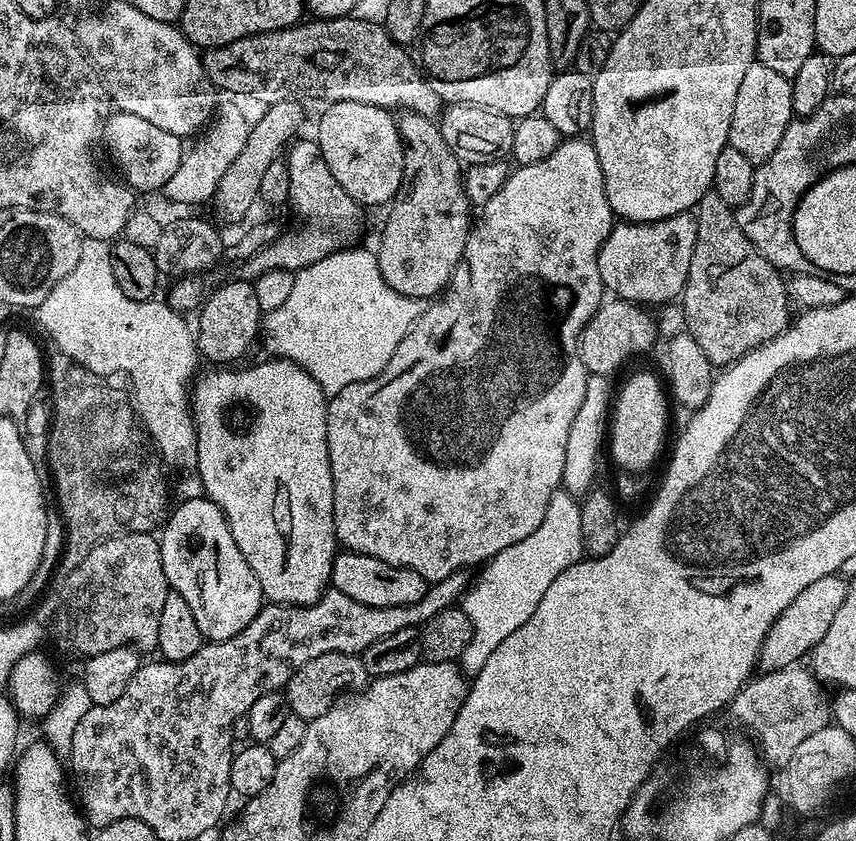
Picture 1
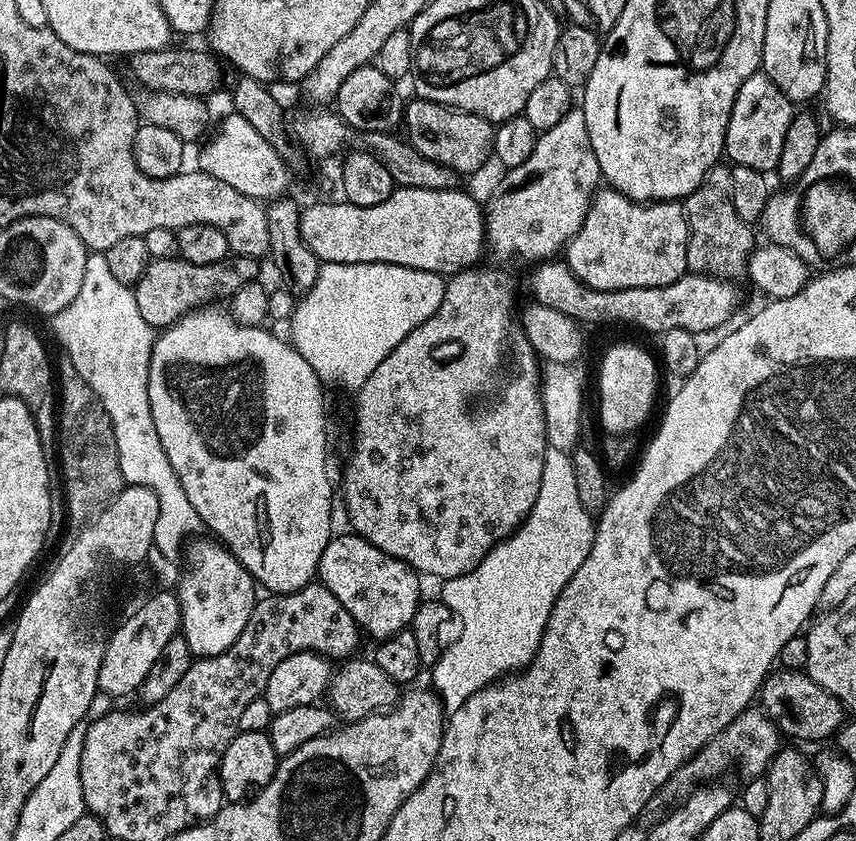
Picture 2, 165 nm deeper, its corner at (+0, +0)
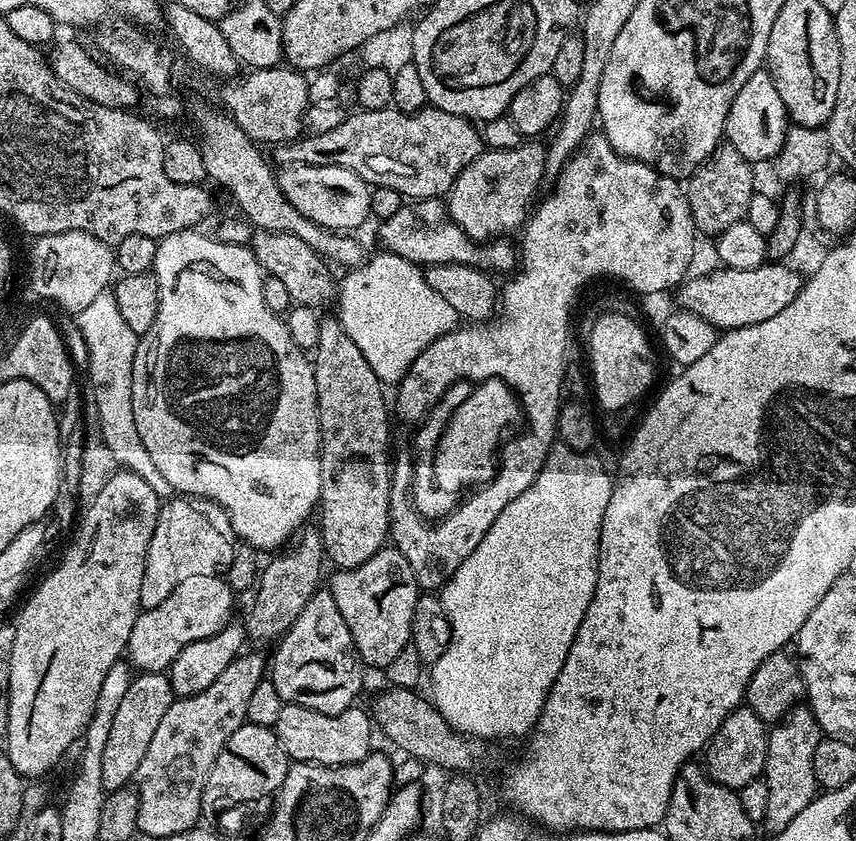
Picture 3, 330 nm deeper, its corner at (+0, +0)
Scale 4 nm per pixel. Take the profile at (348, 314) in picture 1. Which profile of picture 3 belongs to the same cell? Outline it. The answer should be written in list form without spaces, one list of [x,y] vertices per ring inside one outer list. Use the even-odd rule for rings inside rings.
[[[377,252],[377,256],[369,255],[363,264],[343,273],[344,281],[339,281],[334,304],[335,307],[340,307],[343,335],[354,338],[354,346],[362,350],[362,358],[370,362],[370,370],[378,374],[381,385],[396,386],[410,370],[414,358],[418,358],[418,354],[422,354],[422,350],[426,350],[430,342],[442,338],[442,334],[454,331],[461,323],[462,317],[454,310],[454,306],[450,306],[450,302],[446,302],[446,298],[442,298],[442,294],[438,294],[438,290],[434,290],[434,286],[430,286],[430,282],[426,282],[421,265],[393,252]]]

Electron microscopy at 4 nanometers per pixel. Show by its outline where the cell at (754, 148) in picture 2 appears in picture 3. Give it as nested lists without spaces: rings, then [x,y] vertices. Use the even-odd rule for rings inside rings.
[[[761,70],[750,74],[742,90],[738,90],[730,106],[730,114],[726,114],[724,140],[732,144],[734,150],[742,154],[742,158],[750,162],[757,162],[756,160],[772,162],[783,148],[783,140],[786,138],[789,125],[788,111],[778,95],[778,86],[774,86],[769,72]]]

